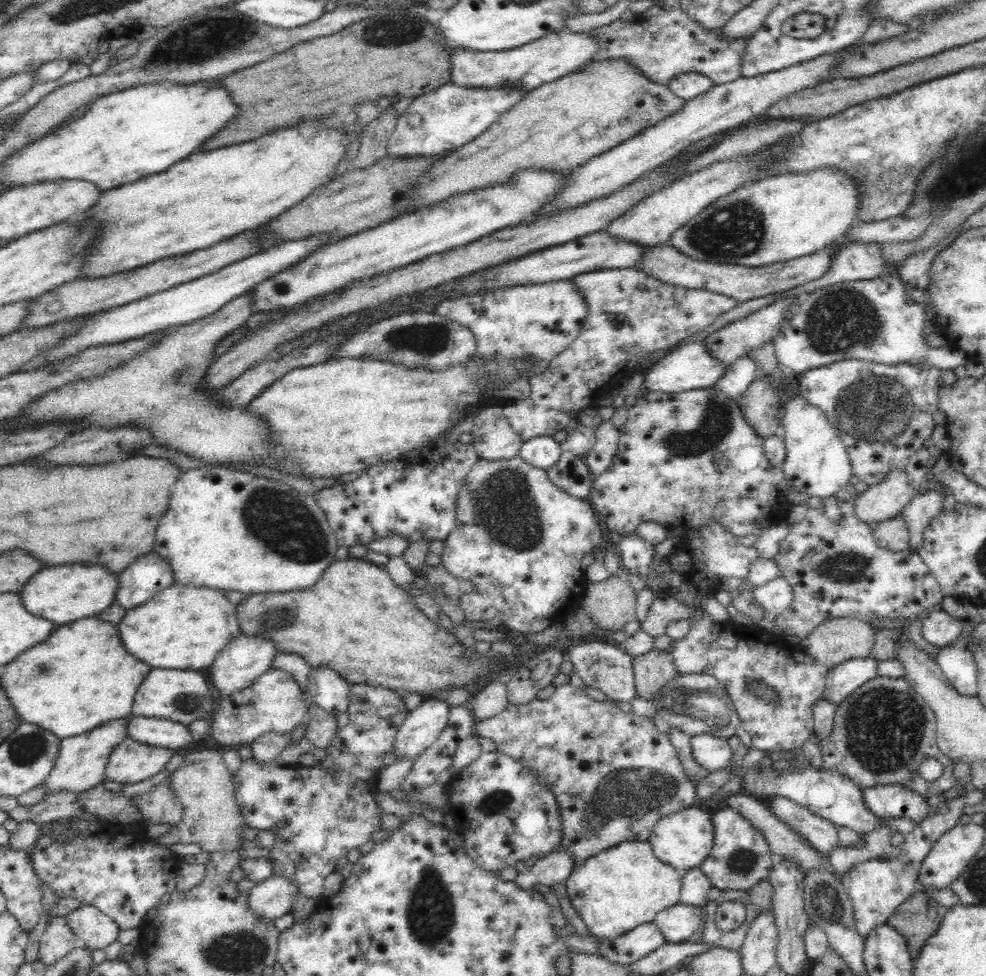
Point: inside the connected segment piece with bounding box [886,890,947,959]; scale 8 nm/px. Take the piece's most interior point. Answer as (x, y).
(919, 915)

